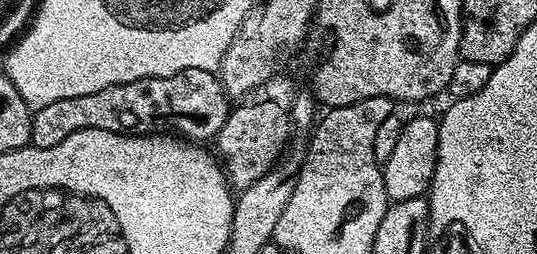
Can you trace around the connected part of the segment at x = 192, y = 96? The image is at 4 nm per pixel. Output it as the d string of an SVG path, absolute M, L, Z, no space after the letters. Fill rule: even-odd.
M189 69L167 77L145 77L119 85L109 85L92 95L76 99L56 99L48 107L33 110L30 118L30 145L36 149L56 147L68 135L85 129L103 129L113 133L145 135L155 131L173 131L187 141L206 143L217 138L220 127L232 108L222 78L212 69Z

